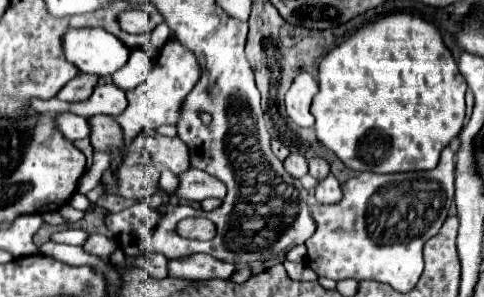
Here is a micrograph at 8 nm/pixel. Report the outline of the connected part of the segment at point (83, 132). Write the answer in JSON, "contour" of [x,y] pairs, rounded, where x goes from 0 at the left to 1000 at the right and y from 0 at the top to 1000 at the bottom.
{"contour":[[[147,377],[122,384],[118,438],[122,438],[143,478],[155,478],[155,471],[167,471],[167,465],[180,465],[180,458],[184,458],[180,397],[159,391],[159,384],[147,384]]]}

